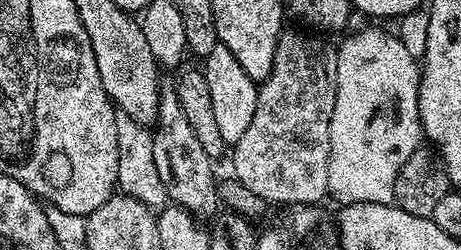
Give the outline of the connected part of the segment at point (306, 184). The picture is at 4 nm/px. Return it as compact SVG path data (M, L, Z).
M285 30L278 38L278 50L274 50L274 66L270 74L259 81L254 106L254 118L246 134L238 138L231 149L231 175L246 190L261 196L269 205L296 204L292 206L316 206L323 196L329 195L330 178L330 118L334 114L338 62L336 48L308 32Z

